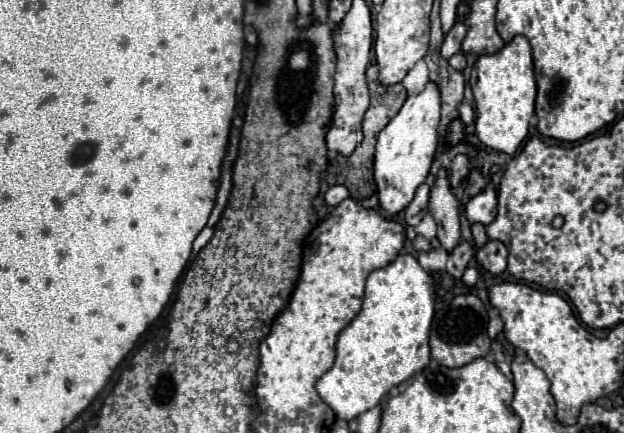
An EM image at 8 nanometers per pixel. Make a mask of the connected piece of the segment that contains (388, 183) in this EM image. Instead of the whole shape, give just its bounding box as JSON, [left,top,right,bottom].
[374,83,440,215]

